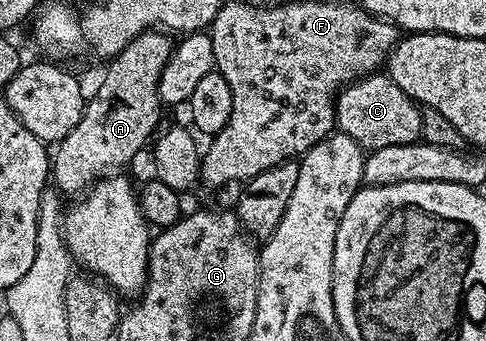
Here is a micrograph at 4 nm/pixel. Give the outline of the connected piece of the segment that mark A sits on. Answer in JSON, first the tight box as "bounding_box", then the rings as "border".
{"bounding_box":[50,28,174,195],"border":[[[159,28],[142,32],[107,63],[108,71],[96,95],[85,101],[78,124],[74,124],[72,131],[60,141],[51,155],[50,178],[61,195],[83,195],[100,179],[119,175],[123,171],[120,169],[144,145],[149,145],[150,139],[157,133],[156,125],[160,122],[162,111],[158,80],[174,47],[173,39],[168,38],[171,37]]]}

